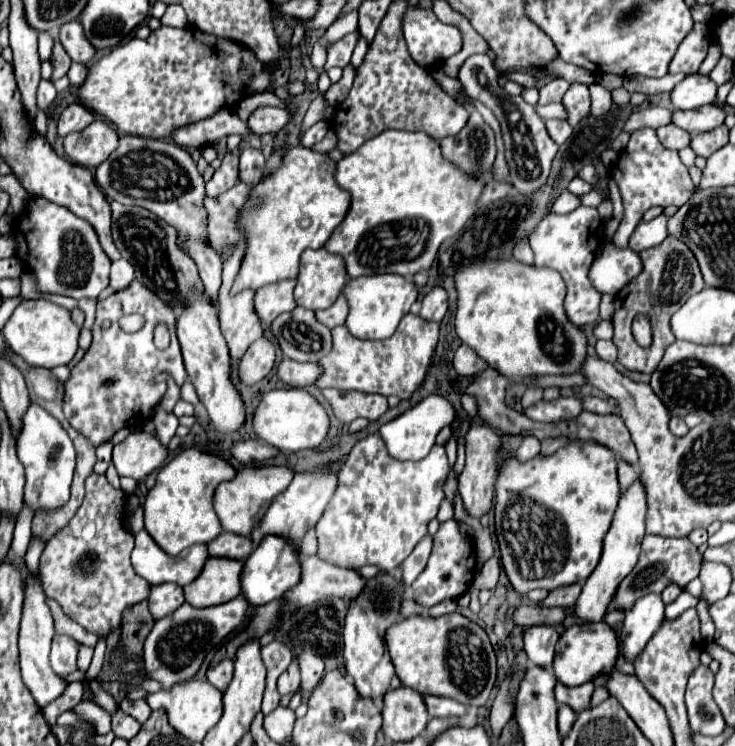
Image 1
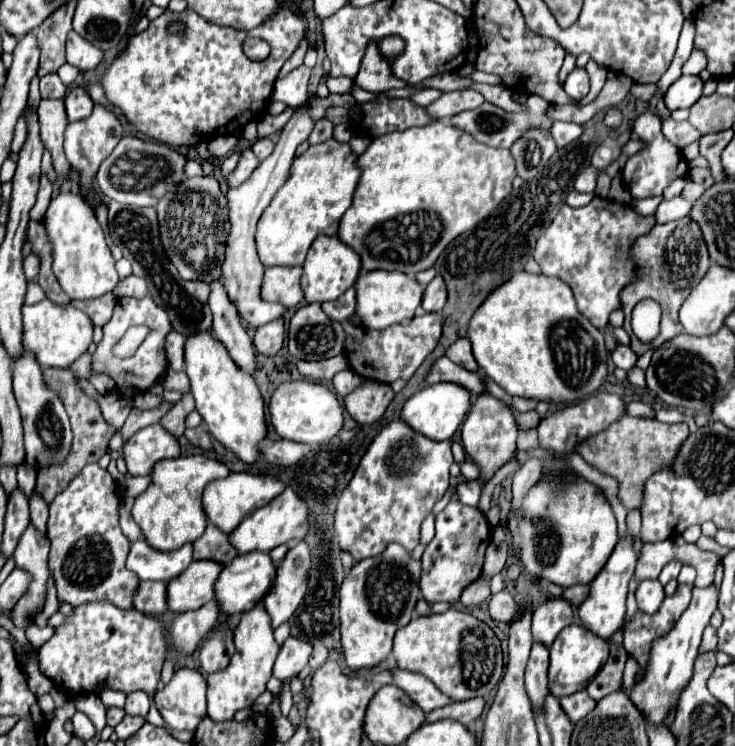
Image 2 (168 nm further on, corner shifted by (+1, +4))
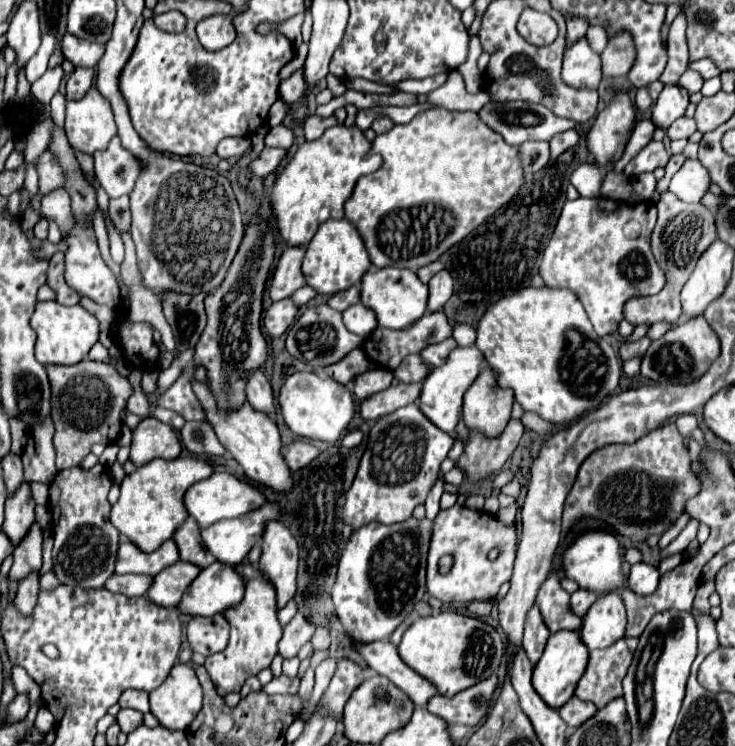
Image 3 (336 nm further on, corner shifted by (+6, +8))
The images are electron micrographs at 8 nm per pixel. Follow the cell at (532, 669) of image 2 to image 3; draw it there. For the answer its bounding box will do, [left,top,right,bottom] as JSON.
[523,607,549,665]

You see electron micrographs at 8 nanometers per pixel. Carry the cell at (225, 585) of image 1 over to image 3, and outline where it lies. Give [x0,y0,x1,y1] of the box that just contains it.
[147,561,201,607]

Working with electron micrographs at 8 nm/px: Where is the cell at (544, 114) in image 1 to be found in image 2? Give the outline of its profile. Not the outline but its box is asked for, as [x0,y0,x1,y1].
[580,60,608,105]

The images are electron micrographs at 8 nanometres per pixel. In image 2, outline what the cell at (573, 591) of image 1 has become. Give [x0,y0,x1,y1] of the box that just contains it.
[564,585,588,607]

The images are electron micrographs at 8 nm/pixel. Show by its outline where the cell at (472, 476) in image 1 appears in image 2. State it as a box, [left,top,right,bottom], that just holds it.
[462,391,518,481]

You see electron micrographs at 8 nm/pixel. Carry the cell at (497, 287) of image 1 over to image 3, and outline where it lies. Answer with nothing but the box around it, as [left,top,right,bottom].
[475,285,621,423]

